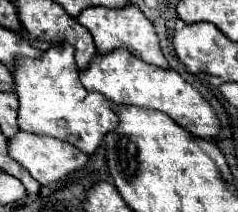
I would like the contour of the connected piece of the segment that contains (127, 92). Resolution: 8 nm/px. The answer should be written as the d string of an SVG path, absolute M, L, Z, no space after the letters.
M116 49L108 55L94 57L90 69L80 73L80 79L88 91L98 91L116 105L136 105L144 109L156 109L172 117L180 127L184 127L196 137L210 139L214 143L220 137L218 115L190 83L186 83L174 69L158 69L154 65L148 65L126 49Z

